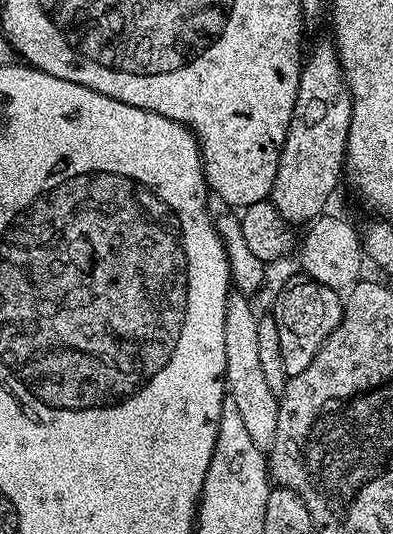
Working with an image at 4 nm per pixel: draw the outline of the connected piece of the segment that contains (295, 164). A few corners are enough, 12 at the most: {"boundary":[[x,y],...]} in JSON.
{"boundary":[[334,41],[301,62],[269,199],[310,223],[345,174],[351,93]]}

